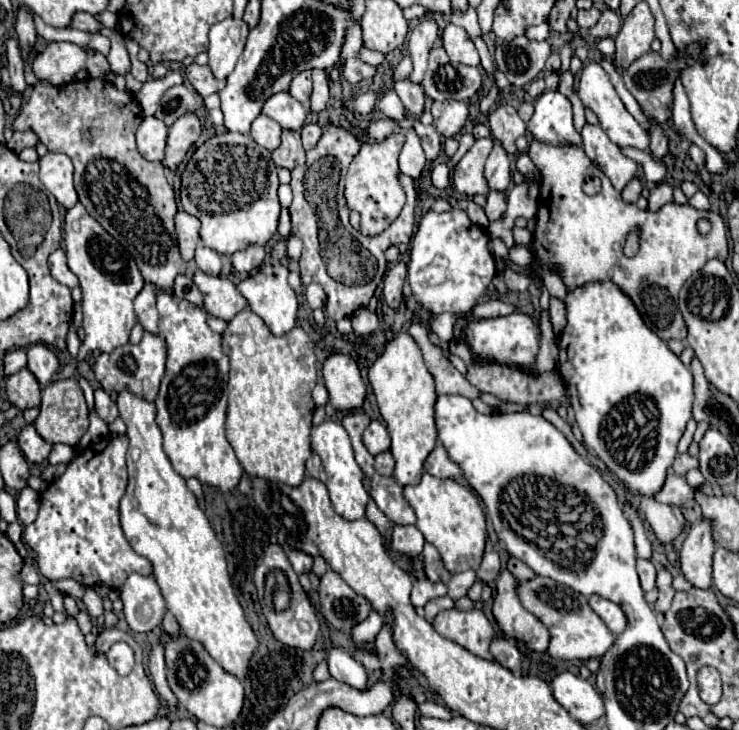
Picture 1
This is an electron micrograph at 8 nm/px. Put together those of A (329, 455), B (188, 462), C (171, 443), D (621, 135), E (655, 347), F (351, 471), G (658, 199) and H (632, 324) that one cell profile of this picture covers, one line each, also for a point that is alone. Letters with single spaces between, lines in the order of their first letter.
A F
B C
D
E H
G

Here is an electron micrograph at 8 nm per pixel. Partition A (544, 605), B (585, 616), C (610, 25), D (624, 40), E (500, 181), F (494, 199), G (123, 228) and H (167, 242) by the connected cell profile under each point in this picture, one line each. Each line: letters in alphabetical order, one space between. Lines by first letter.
A B
C
D
E
F
G H

